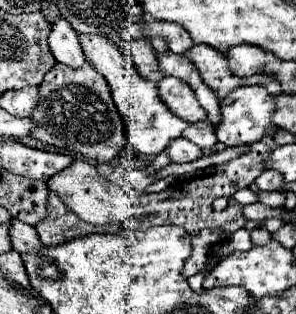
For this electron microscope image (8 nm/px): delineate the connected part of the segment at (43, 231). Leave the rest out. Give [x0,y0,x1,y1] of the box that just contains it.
[35,191,123,245]

